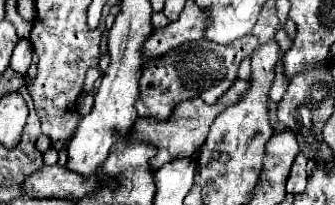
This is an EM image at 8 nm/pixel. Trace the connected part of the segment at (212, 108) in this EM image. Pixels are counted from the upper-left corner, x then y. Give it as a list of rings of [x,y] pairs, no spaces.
[[[235,79],[235,83],[221,95],[221,99],[215,103],[215,105],[207,105],[203,99],[195,97],[195,99],[187,99],[183,101],[181,105],[175,107],[173,115],[165,121],[157,121],[157,119],[137,119],[135,127],[133,127],[133,133],[131,133],[131,139],[135,141],[147,141],[147,143],[153,143],[159,147],[159,153],[157,157],[151,159],[151,167],[153,169],[159,169],[161,165],[173,161],[173,159],[181,159],[181,157],[193,157],[197,153],[197,149],[203,145],[205,137],[207,137],[207,131],[211,127],[211,123],[215,121],[215,117],[219,113],[223,113],[227,107],[235,105],[239,99],[241,99],[241,93],[247,91],[247,85],[249,81],[241,81],[241,79]]]

